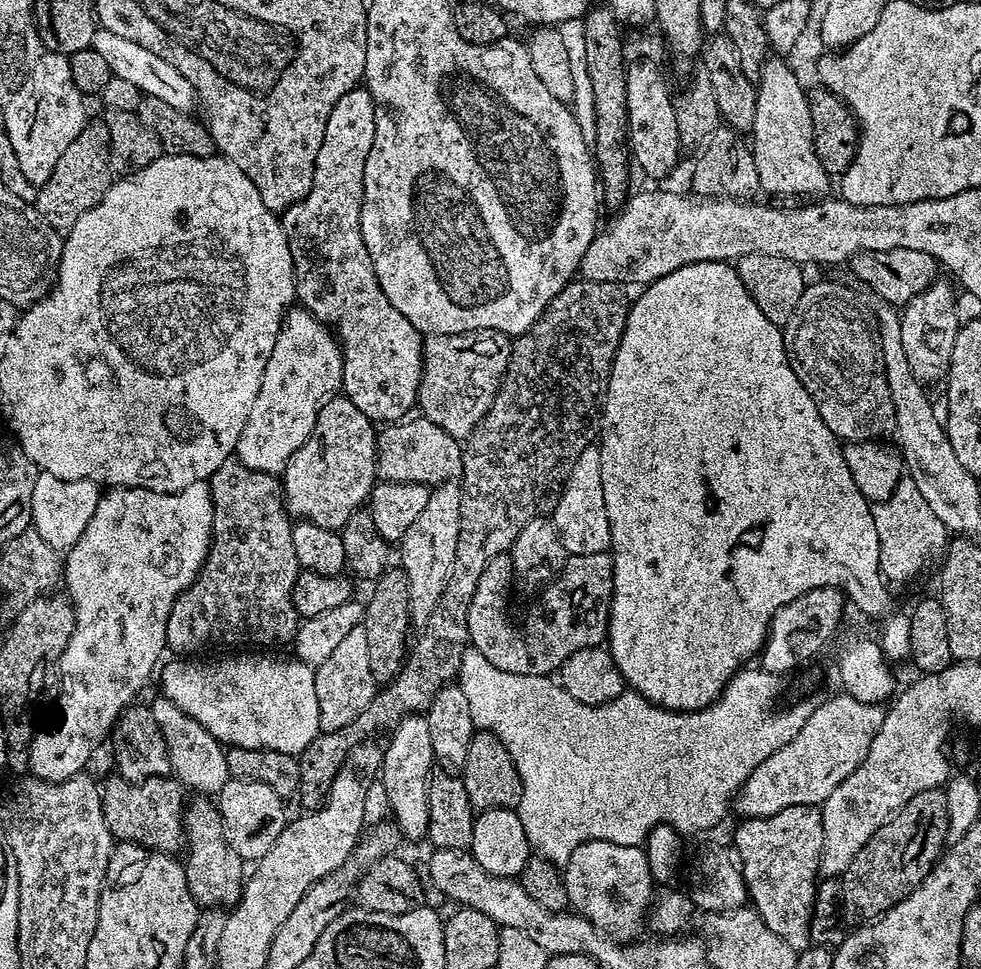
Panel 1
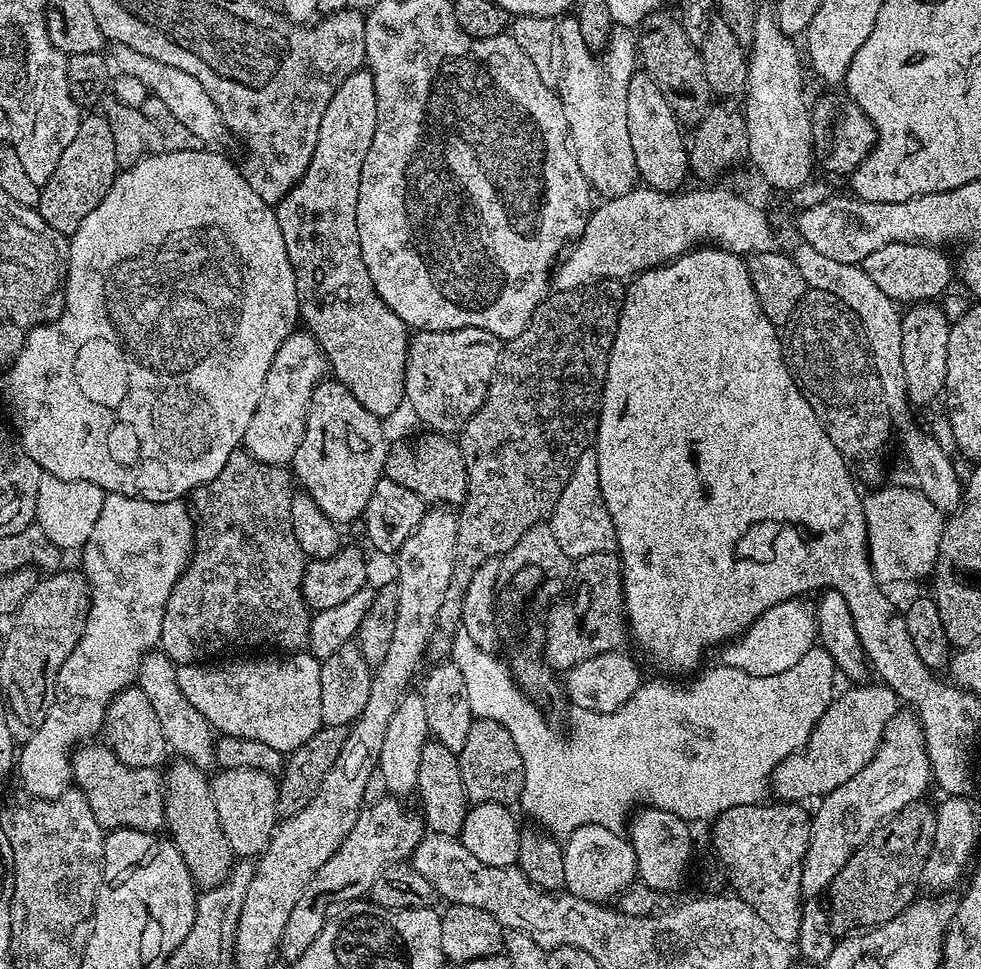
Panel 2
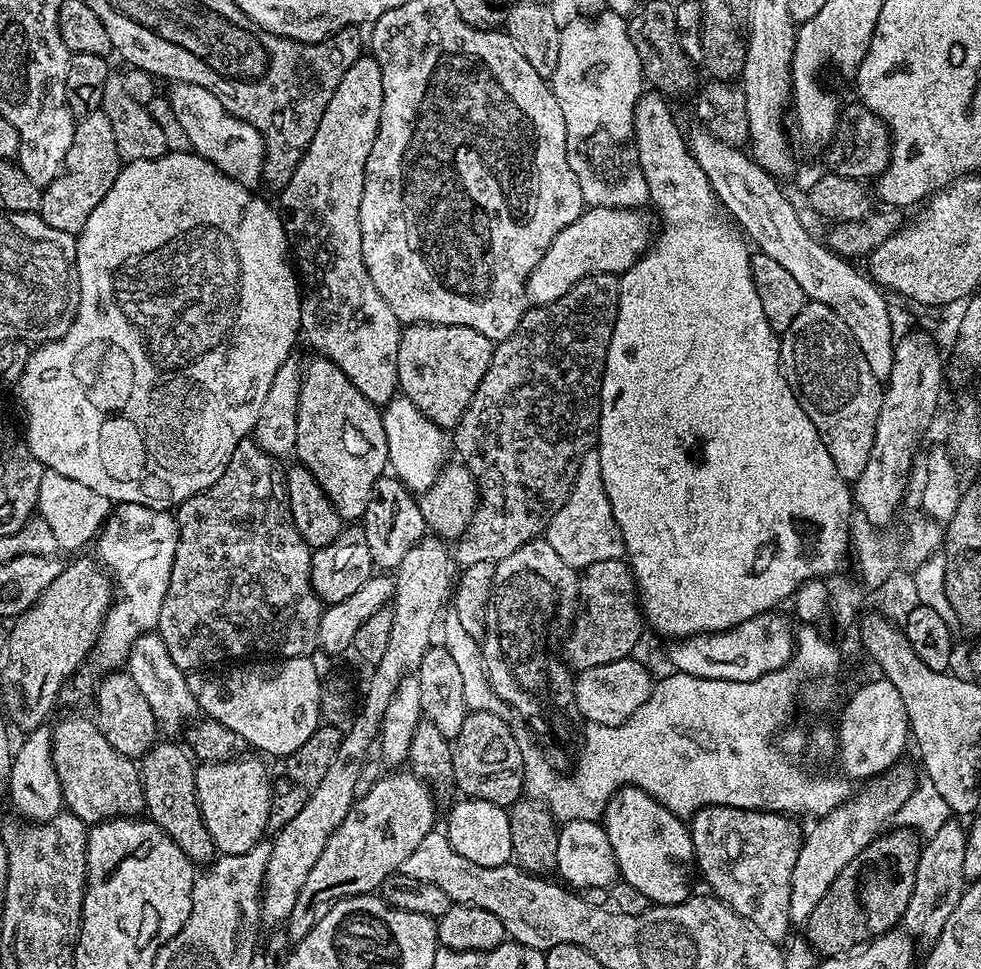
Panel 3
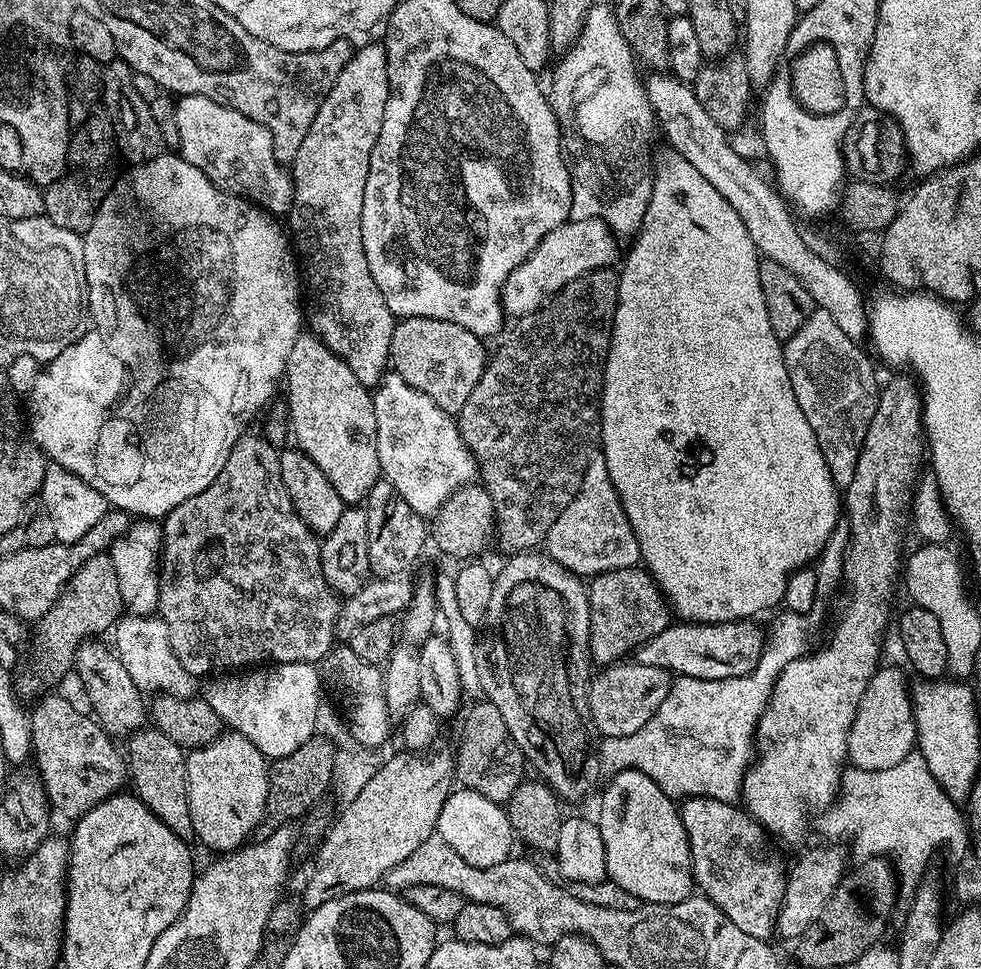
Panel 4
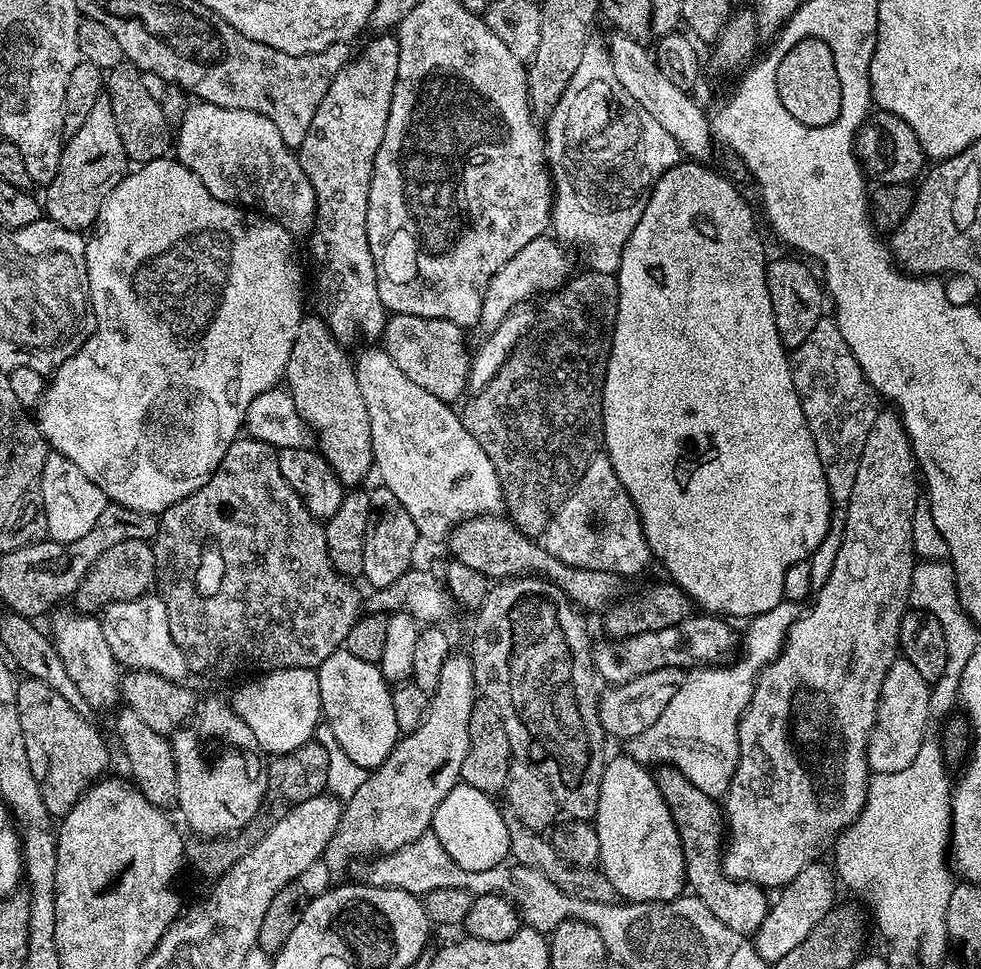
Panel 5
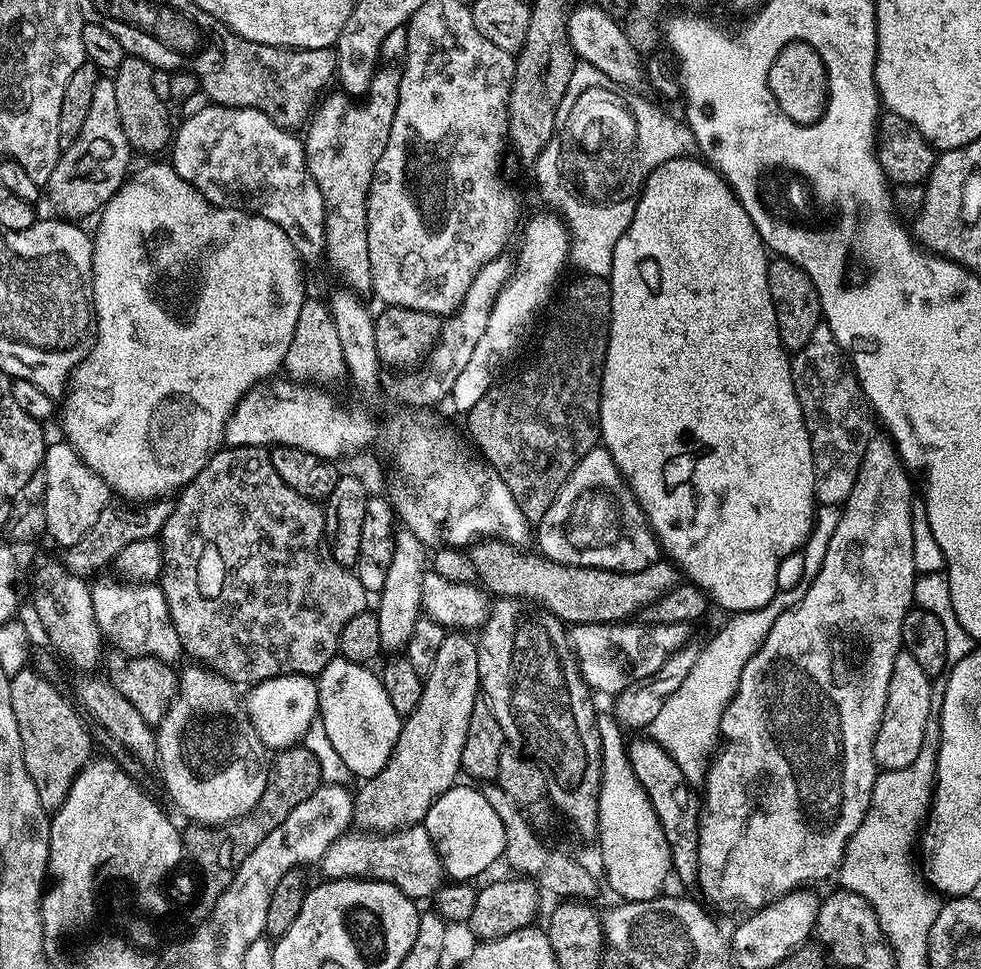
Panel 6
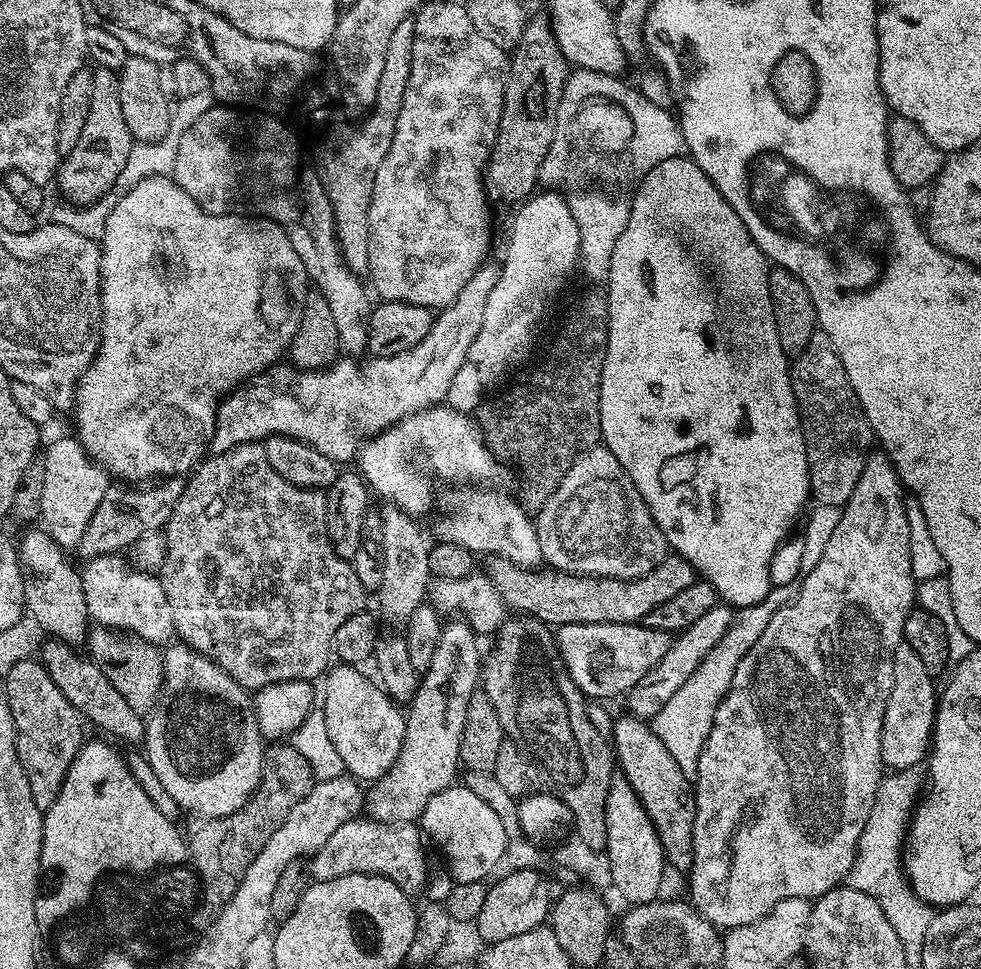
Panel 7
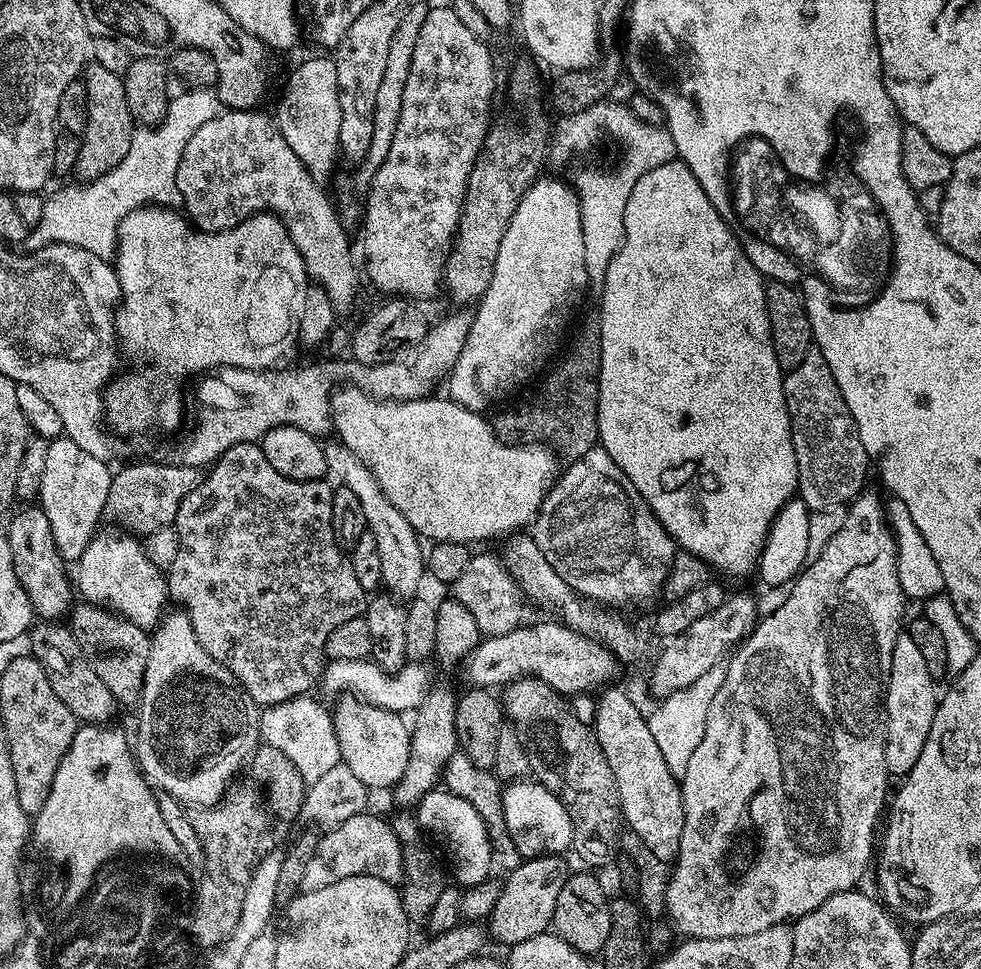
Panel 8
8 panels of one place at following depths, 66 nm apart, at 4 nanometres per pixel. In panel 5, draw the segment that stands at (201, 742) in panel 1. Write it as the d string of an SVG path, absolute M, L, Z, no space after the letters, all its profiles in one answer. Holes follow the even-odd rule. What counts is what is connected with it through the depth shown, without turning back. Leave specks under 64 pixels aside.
M149 594L133 600L113 600L103 609L100 625L106 634L106 642L110 645L110 654L114 654L114 658L125 669L153 672L162 678L177 682L187 681L190 669L182 650L178 650L174 642L174 634L170 634L166 602L162 602L159 595Z

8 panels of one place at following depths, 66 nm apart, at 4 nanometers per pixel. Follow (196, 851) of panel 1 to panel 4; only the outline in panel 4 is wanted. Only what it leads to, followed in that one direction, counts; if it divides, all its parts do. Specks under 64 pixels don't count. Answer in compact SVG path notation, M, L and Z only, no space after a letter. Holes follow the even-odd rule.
M145 726L127 737L126 768L130 773L130 784L133 784L135 795L152 811L154 815L174 834L182 838L192 836L190 810L186 798L186 759L185 749L174 742L174 738L166 738L155 726Z

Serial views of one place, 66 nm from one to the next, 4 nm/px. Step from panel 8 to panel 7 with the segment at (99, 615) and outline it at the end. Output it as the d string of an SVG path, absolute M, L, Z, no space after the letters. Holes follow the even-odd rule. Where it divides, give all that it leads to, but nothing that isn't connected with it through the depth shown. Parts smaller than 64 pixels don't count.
M92 626L88 629L86 650L102 674L110 678L114 690L118 690L118 694L122 694L122 698L126 698L126 702L130 702L136 712L147 713L147 708L157 703L164 687L164 663L161 649L157 645L147 644L144 640L110 628Z

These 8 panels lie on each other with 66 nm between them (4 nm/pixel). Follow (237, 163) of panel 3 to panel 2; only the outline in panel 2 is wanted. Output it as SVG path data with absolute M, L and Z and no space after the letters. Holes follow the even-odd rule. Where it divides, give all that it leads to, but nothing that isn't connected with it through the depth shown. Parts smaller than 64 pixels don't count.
M116 44L114 50L117 69L120 72L134 74L134 78L141 79L149 93L162 98L162 102L166 102L167 108L170 109L170 114L174 114L174 118L178 118L178 122L182 122L200 140L201 145L220 146L224 136L229 135L229 130L218 106L214 106L214 98L206 94L206 89L203 88L202 82L198 82L198 78L186 74L186 70L178 70L178 66L166 66L166 62L146 58L146 54L138 54L138 50L128 48L124 44Z

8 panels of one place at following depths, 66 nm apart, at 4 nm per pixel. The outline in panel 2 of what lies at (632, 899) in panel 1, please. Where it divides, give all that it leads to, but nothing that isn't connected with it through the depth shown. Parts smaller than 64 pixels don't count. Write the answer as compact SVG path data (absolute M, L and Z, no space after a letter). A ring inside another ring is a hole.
M587 824L574 830L563 841L565 889L571 895L603 905L619 898L629 887L637 883L635 850L629 839L612 828Z

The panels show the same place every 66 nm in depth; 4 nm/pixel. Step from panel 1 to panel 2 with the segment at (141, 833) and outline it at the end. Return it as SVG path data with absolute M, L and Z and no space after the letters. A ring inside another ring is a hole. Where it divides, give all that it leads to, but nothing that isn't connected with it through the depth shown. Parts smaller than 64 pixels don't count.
M88 742L75 753L72 761L72 778L75 787L89 803L94 818L104 830L129 828L139 832L159 833L164 828L164 785L161 773L157 769L128 768L103 743Z

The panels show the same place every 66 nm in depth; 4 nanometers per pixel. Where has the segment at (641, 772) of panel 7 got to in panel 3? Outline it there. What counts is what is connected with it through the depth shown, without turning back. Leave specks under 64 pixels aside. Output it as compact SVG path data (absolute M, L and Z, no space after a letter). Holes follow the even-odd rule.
M710 806L698 810L690 818L690 829L693 840L693 850L695 852L695 867L704 875L704 880L709 884L711 895L722 901L726 906L730 906L742 918L746 918L757 930L764 935L767 940L775 940L784 942L789 939L788 931L794 928L792 919L790 918L790 888L792 879L794 878L794 862L798 862L798 854L800 853L800 845L802 843L802 828L795 824L797 822L791 815L783 812L770 812L759 808L731 808L730 806Z

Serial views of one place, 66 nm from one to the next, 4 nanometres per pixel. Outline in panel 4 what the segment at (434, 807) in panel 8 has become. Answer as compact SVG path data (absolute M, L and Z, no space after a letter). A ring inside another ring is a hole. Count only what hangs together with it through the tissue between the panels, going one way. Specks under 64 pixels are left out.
M461 788L450 792L443 803L436 832L454 847L463 861L483 868L509 859L514 843L513 830L505 809L482 794Z

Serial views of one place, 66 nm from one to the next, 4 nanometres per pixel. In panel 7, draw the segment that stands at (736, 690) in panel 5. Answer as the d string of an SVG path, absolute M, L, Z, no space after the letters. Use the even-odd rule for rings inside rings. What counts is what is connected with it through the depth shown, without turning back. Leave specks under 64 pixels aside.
M773 587L772 591L766 594L766 598L762 598L762 602L739 609L735 613L730 630L721 638L718 646L714 646L714 650L706 654L698 670L694 670L694 674L686 678L686 686L682 686L682 690L678 690L678 694L674 694L674 698L670 698L670 702L666 702L666 706L662 706L662 710L658 710L658 714L652 717L650 721L652 731L658 734L662 746L670 750L674 762L678 762L680 769L689 778L695 777L698 758L702 754L705 742L708 741L716 708L720 704L720 699L730 690L738 662L742 662L750 646L758 642L762 630L770 626L770 618L774 618L776 611L792 603L793 595L791 587Z

